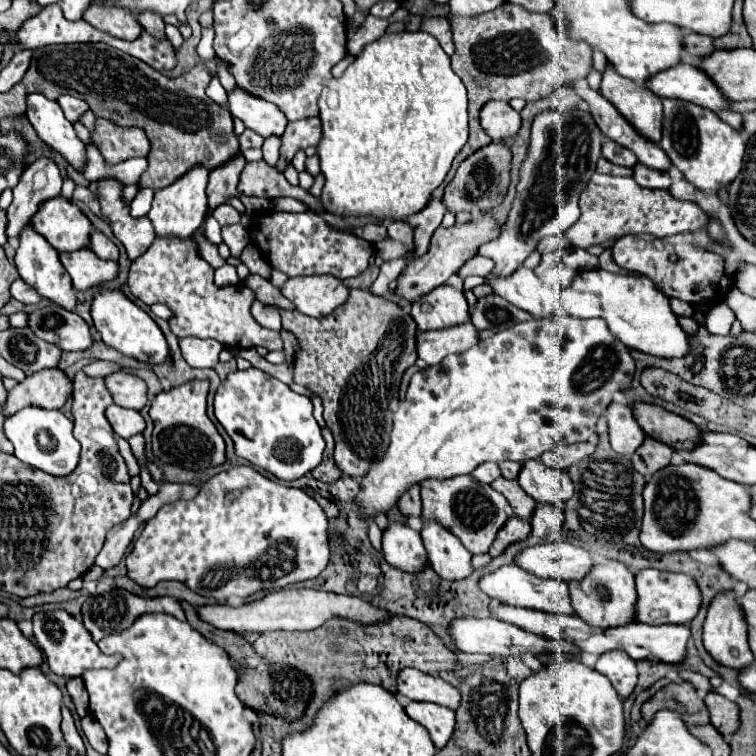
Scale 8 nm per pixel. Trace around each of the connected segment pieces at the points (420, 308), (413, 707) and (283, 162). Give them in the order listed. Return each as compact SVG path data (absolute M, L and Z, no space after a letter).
M441 285L413 303L411 317L415 319L419 331L443 329L465 323L469 321L469 307L465 293L463 289Z
M411 701L405 707L405 713L419 725L423 725L429 735L431 741L435 743L437 749L445 747L445 743L449 743L451 735L453 735L453 727L455 727L455 713L449 711L447 707L435 705L435 703L415 703Z
M319 117L289 123L281 139L281 157L277 163L277 171L283 173L287 167L287 161L291 163L297 151L317 145L319 139L321 139L321 119Z

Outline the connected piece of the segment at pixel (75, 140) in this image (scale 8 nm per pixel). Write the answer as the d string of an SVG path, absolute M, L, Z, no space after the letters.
M39 93L27 97L27 119L35 127L39 139L59 153L75 169L83 169L87 163L85 143L77 137L73 125L61 115L57 101L49 101Z

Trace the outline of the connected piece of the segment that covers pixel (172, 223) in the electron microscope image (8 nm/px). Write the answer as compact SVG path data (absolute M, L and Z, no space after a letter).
M195 167L189 173L185 173L181 179L177 179L173 185L161 191L155 191L153 207L147 213L147 217L153 223L157 237L187 239L199 229L199 225L205 219L205 211L207 211L207 195L205 195L207 179L209 179L209 171L205 167Z

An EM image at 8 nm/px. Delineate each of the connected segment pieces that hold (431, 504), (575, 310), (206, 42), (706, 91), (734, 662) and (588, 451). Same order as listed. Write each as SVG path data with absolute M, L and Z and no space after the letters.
M459 475L443 481L423 481L421 483L421 501L423 501L423 521L437 521L455 537L461 539L465 549L473 555L487 553L497 531L505 525L507 515L507 499L497 493L491 485L483 485L475 481L471 475Z
M557 265L551 271L551 279L559 283L561 289L561 305L563 309L579 319L605 319L613 337L617 337L625 347L653 355L663 359L679 359L681 355L689 355L689 335L681 329L677 315L671 311L669 297L645 275L615 275L603 269L591 269L577 273Z
M213 27L202 29L202 37L197 47L197 52L202 62L213 59L215 56L215 51L213 48L214 36L215 32Z
M679 63L667 71L659 71L649 79L647 89L651 89L661 99L681 99L711 111L729 109L729 103L717 85L693 65Z
M727 591L727 593L719 593L707 613L705 625L703 625L703 645L707 649L707 653L723 667L731 667L731 669L743 669L749 663L755 661L749 645L747 645L747 623L743 617L743 611L737 607L735 603L735 593Z
M589 441L575 443L575 445L561 445L561 447L555 447L553 451L545 453L543 457L539 457L539 461L547 463L547 467L551 467L555 471L567 471L581 459L587 459L589 455L593 455L593 451L595 451L595 447Z

